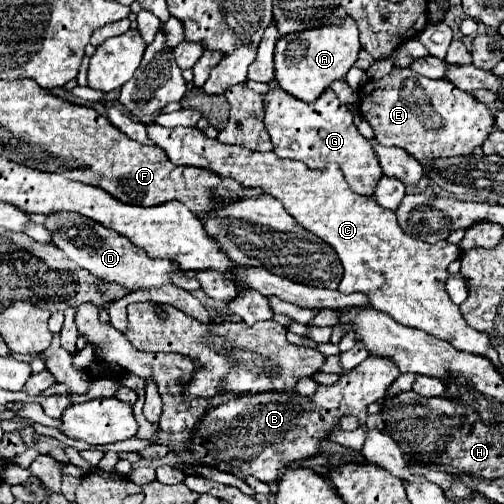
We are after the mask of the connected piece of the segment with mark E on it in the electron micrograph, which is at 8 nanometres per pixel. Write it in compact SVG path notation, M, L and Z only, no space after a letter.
M393 67L391 73L383 79L371 81L371 91L367 95L359 95L359 113L373 127L375 139L381 145L401 147L421 163L439 157L469 155L475 147L483 145L493 129L493 111L489 111L487 105L479 103L471 93L455 87L447 79L427 79L423 75L415 75L415 71L405 67Z

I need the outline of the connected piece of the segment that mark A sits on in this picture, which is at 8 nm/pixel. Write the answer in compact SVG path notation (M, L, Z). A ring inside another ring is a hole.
M351 17L343 19L343 23L301 31L299 35L285 35L275 45L275 81L293 97L311 103L333 81L345 79L347 71L357 61L359 49L359 31Z

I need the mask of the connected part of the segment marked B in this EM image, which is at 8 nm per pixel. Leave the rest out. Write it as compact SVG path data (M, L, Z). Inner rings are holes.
M371 355L359 367L343 373L335 385L319 385L311 397L299 393L257 393L227 401L211 409L195 431L195 459L239 477L253 475L271 483L277 479L281 467L315 455L319 451L319 441L339 423L341 415L355 415L359 425L363 425L367 405L383 399L387 387L399 377L399 373L399 367L395 367L391 359Z

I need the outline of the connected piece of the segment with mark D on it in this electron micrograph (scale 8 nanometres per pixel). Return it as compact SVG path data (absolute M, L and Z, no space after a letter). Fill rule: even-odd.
M55 213L55 215L47 217L45 227L53 235L53 243L59 249L63 249L71 261L75 261L79 267L87 269L95 277L115 283L127 291L173 285L173 275L177 275L177 277L185 275L179 269L179 265L171 263L169 259L151 259L149 255L143 253L141 247L135 247L125 235L119 235L117 231L111 231L83 215Z

